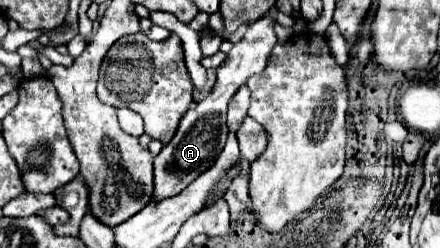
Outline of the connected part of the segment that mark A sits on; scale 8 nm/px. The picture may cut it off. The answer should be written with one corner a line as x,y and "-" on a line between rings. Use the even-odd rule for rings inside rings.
271,17
251,23
247,33
243,35
243,39
239,43
235,43
229,53
225,53
227,57
217,67
217,79
215,79
211,93
183,115
175,137
155,157
155,195
153,195
153,199
165,199
165,197
177,195
193,179
197,179
197,175
201,175
203,171
207,171
213,165
213,161
225,147
225,139
227,139
227,103
237,93
237,89
247,83
247,79
251,75
257,75
265,69
271,49
277,43
273,25
275,25
275,21

